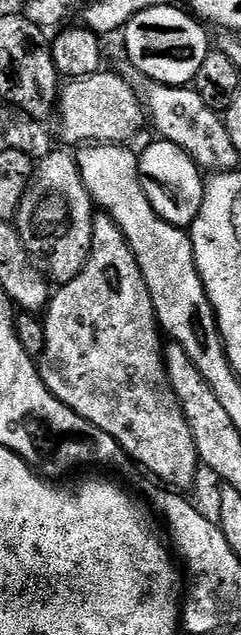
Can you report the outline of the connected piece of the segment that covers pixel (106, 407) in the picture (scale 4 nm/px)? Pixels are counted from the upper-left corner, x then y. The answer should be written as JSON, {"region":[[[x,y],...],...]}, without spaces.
{"region":[[[98,211],[94,215],[91,250],[89,251],[87,262],[83,266],[81,273],[74,280],[69,280],[67,283],[60,285],[52,293],[49,307],[43,314],[43,323],[45,326],[45,345],[37,360],[37,371],[41,373],[47,390],[51,390],[51,394],[55,394],[55,398],[59,402],[63,402],[63,406],[75,410],[75,414],[87,418],[87,422],[91,422],[95,426],[99,426],[99,430],[111,434],[111,438],[115,438],[115,442],[119,442],[119,446],[125,451],[125,455],[130,461],[138,460],[151,475],[158,476],[165,483],[165,486],[173,490],[189,490],[185,488],[191,487],[196,482],[197,468],[199,469],[195,438],[191,434],[191,426],[187,426],[187,418],[171,390],[171,382],[165,369],[163,333],[157,322],[157,311],[153,305],[151,294],[147,290],[147,282],[143,278],[143,270],[139,270],[139,262],[129,248],[129,243],[123,234],[123,230],[119,230],[119,226],[106,212]]]}

